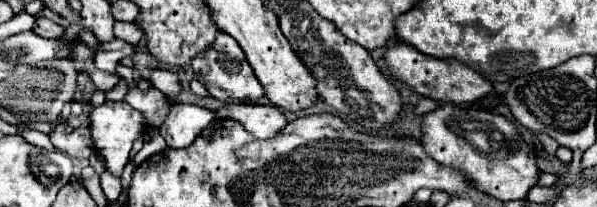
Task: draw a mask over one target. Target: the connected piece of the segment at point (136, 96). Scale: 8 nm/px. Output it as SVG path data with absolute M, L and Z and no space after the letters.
M117 64L117 74L127 80L129 84L129 94L125 96L125 100L139 112L143 112L143 118L147 118L147 128L159 128L165 120L165 116L169 114L169 104L163 96L163 92L159 92L157 88L150 87L147 91L141 91L133 78L131 78L131 68L125 68L123 64Z

